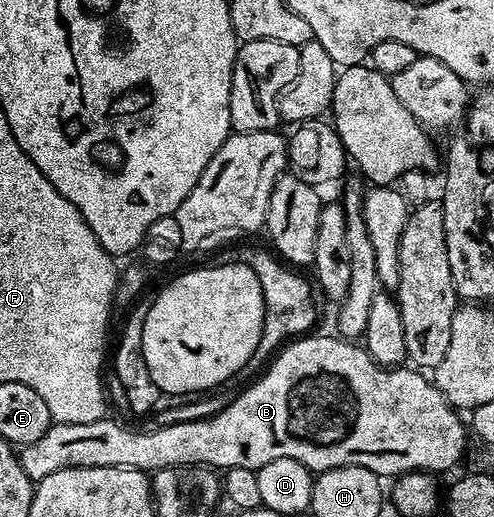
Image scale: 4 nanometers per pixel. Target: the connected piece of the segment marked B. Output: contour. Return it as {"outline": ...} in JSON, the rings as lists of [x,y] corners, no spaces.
{"outline":[[[306,334],[304,337],[298,337],[288,345],[282,346],[276,356],[278,359],[266,369],[265,376],[258,383],[251,384],[238,399],[231,400],[222,411],[217,411],[214,415],[207,416],[206,419],[189,419],[186,423],[173,423],[170,427],[157,427],[154,431],[132,431],[129,427],[120,427],[112,417],[90,423],[54,423],[52,427],[47,429],[47,433],[43,433],[43,437],[39,437],[39,441],[33,441],[31,445],[20,448],[19,458],[23,469],[29,479],[40,481],[43,477],[51,477],[51,473],[59,473],[59,469],[71,469],[72,467],[126,467],[127,469],[152,473],[159,469],[171,469],[172,467],[212,467],[214,469],[245,467],[256,469],[276,459],[290,459],[291,461],[299,461],[299,465],[303,465],[308,471],[314,473],[330,471],[336,467],[358,467],[359,469],[371,469],[371,473],[375,473],[378,477],[386,477],[385,475],[400,477],[409,474],[411,471],[426,473],[449,471],[464,457],[467,427],[463,419],[460,419],[462,416],[450,406],[448,400],[445,399],[433,381],[428,378],[425,380],[421,376],[424,374],[420,370],[409,365],[395,368],[380,367],[370,357],[364,346],[347,339],[334,337],[332,334],[330,334],[331,336],[317,334]]]}

